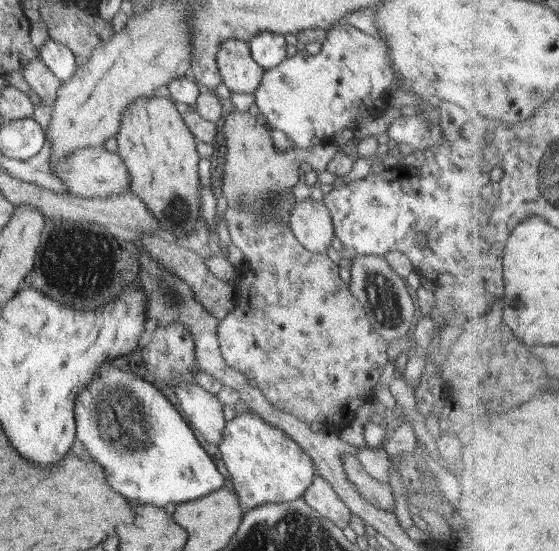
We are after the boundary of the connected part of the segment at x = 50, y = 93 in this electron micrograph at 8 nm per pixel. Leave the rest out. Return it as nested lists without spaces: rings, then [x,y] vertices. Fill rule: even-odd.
[[[39,57],[33,59],[23,75],[31,90],[40,97],[41,101],[48,106],[53,106],[63,82],[43,64],[43,61]]]

